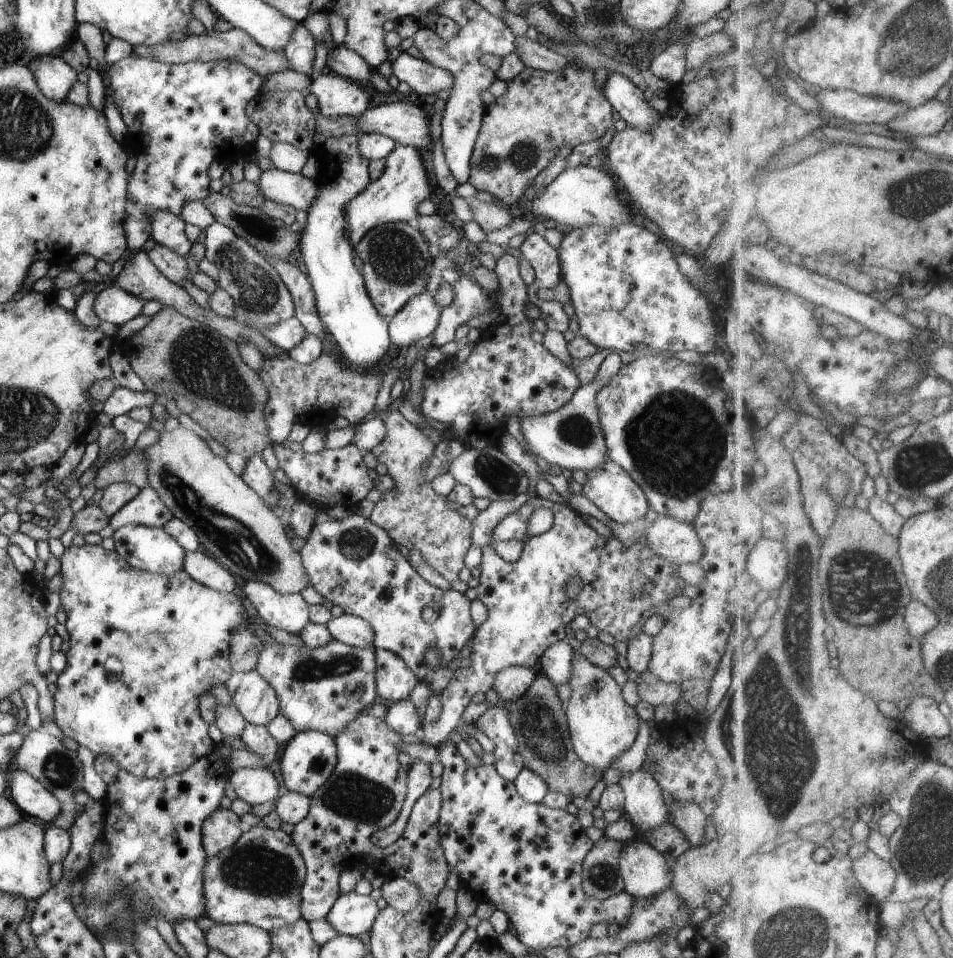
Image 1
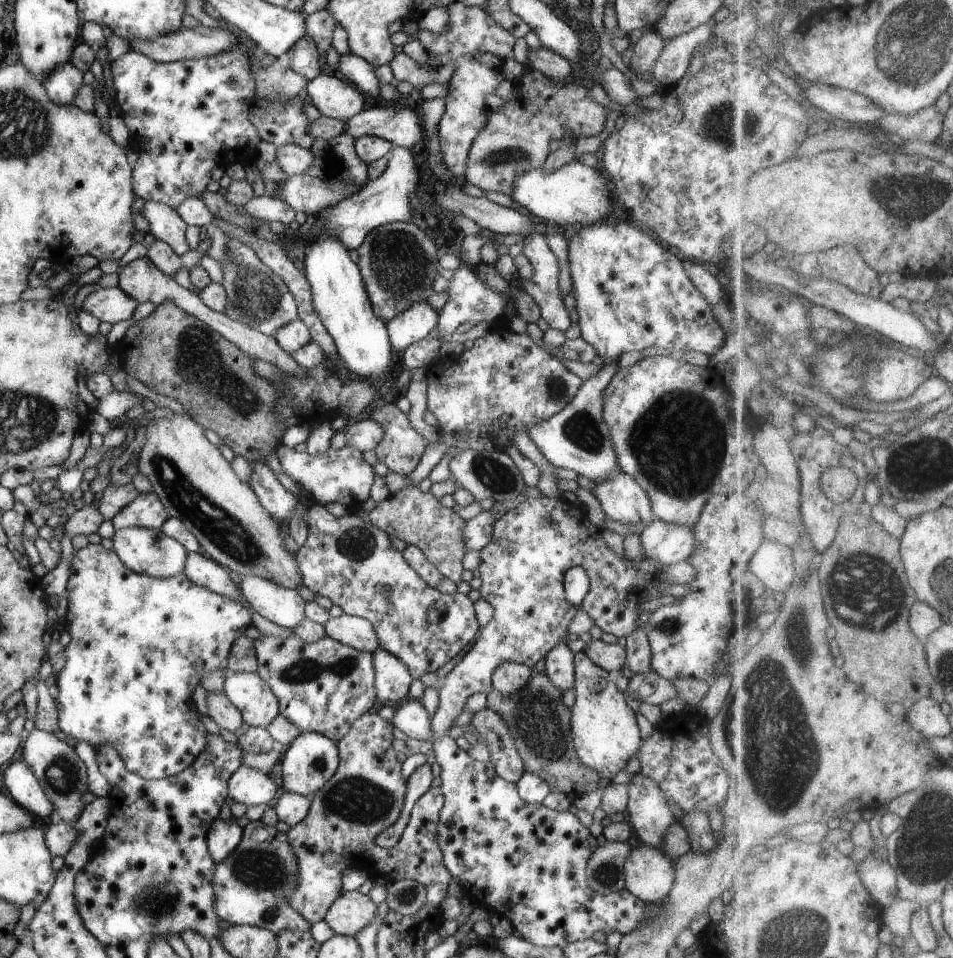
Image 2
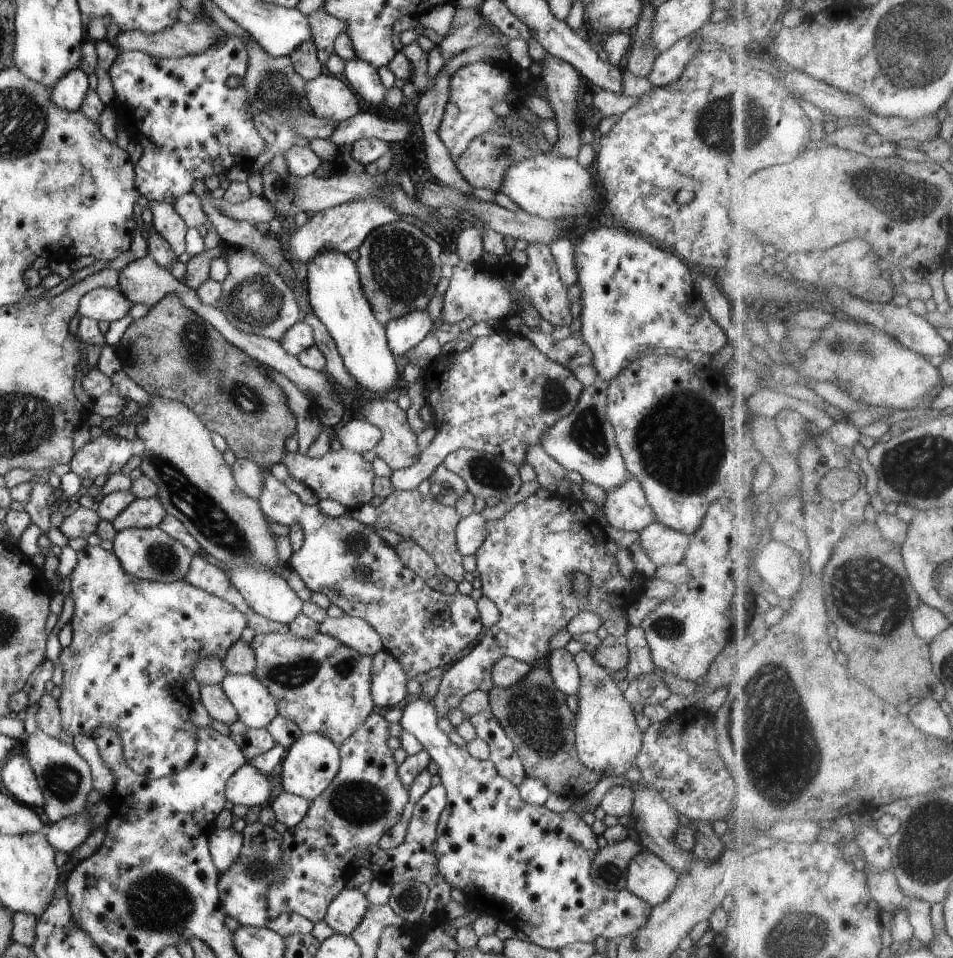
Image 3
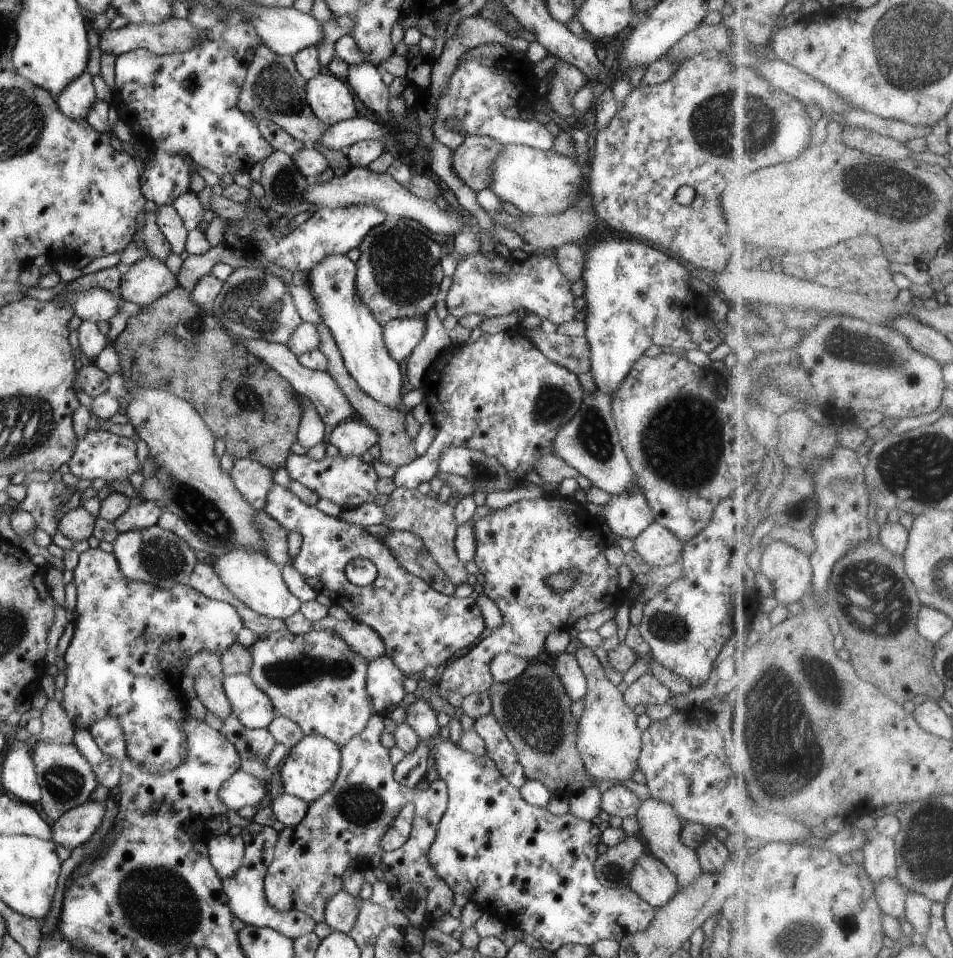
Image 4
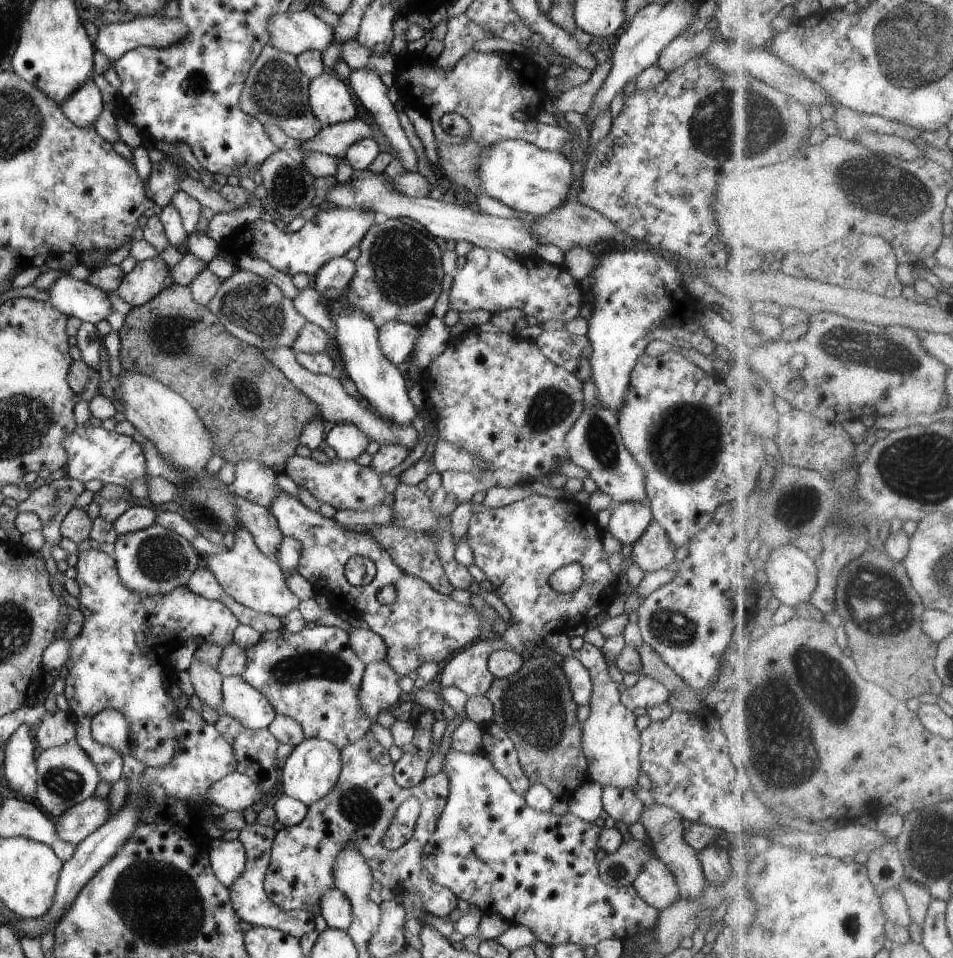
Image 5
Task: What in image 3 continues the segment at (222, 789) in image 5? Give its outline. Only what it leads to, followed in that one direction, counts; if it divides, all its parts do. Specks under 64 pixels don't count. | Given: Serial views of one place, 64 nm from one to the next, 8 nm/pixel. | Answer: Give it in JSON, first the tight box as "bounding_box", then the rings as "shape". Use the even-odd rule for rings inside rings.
{"bounding_box":[226,764,272,806],"shape":[[[243,764],[226,783],[227,800],[238,806],[262,806],[272,798],[272,784],[268,776],[256,767]]]}

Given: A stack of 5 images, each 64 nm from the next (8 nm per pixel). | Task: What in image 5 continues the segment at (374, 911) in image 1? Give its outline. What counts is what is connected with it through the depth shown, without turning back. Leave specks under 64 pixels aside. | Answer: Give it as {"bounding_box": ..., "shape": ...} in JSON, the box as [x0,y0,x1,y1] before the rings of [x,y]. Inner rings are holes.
{"bounding_box":[319,889,353,931],"shape":[[[340,889],[326,891],[319,900],[319,913],[331,929],[345,931],[353,921],[350,899]]]}

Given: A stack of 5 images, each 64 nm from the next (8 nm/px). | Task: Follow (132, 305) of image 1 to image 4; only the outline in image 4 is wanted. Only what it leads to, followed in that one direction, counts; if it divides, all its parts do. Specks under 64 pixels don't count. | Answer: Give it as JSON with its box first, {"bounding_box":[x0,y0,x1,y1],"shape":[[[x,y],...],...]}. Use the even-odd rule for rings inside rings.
{"bounding_box":[71,289,121,323],"shape":[[[90,289],[77,293],[71,303],[76,316],[97,323],[100,320],[108,321],[118,314],[121,298],[106,289]]]}

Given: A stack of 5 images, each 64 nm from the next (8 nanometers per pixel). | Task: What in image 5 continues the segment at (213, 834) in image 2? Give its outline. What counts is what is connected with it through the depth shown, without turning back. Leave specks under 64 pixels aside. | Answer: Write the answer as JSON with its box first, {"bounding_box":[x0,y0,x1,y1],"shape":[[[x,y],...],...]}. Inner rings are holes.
{"bounding_box":[207,839,246,887],"shape":[[[213,839],[207,842],[212,872],[226,887],[231,887],[245,869],[246,855],[240,839]]]}

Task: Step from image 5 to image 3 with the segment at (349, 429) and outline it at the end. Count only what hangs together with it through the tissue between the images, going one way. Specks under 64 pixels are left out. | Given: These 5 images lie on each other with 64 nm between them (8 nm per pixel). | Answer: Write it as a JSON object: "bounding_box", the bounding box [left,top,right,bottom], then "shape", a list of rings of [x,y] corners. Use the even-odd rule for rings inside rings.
{"bounding_box":[334,415,381,454],"shape":[[[353,415],[350,418],[345,419],[345,424],[342,426],[342,430],[338,434],[334,434],[334,437],[340,439],[341,445],[348,450],[362,454],[365,450],[373,450],[381,439],[381,430],[372,423],[369,423],[366,419]]]}

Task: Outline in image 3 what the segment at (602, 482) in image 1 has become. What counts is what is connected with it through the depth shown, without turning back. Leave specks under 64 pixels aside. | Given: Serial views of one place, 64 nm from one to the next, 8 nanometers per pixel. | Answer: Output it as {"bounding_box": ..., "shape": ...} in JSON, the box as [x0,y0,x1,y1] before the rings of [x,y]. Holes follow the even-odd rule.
{"bounding_box":[602,477,655,532],"shape":[[[634,477],[605,490],[602,508],[608,524],[618,530],[640,532],[655,521],[646,493]]]}

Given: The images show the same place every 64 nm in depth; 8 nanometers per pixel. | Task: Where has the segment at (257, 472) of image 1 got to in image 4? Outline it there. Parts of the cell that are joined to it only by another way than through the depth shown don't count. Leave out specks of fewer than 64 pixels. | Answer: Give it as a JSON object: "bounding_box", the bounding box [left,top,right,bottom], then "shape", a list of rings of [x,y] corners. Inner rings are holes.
{"bounding_box":[262,483,486,678],"shape":[[[277,483],[272,485],[266,504],[262,509],[270,518],[281,524],[287,531],[298,531],[303,538],[300,550],[291,559],[291,565],[304,577],[304,580],[316,591],[316,594],[329,596],[332,604],[344,608],[350,618],[370,625],[384,641],[386,654],[396,663],[406,678],[422,672],[426,666],[440,666],[454,658],[456,652],[470,648],[486,628],[482,613],[474,598],[460,598],[436,592],[427,582],[408,572],[394,558],[392,551],[384,541],[368,532],[367,529],[350,524],[338,516],[327,515],[317,506],[306,505],[290,489]],[[352,557],[368,558],[377,568],[376,579],[366,585],[358,586],[350,583],[345,575],[345,564]]]}

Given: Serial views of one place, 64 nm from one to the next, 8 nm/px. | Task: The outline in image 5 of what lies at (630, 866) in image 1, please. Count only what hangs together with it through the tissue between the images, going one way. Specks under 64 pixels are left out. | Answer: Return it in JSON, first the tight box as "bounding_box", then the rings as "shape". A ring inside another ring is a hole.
{"bounding_box":[631,856,681,910],"shape":[[[656,856],[641,866],[631,885],[644,902],[658,910],[672,905],[681,898],[672,871]]]}

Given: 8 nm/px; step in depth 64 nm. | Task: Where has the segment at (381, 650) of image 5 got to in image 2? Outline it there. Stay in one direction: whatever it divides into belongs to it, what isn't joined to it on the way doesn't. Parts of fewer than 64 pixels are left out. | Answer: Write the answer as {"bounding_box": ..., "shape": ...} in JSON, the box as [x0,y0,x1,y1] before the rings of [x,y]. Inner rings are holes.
{"bounding_box":[323,612,379,653],"shape":[[[344,612],[339,617],[331,617],[323,625],[328,637],[356,650],[373,653],[379,648],[376,631],[368,619]]]}

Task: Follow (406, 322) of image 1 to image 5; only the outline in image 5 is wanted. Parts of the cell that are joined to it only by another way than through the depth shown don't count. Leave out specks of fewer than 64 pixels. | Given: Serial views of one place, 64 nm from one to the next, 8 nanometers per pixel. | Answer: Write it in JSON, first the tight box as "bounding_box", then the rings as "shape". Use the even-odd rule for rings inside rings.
{"bounding_box":[379,321,421,364],"shape":[[[402,321],[385,322],[379,327],[379,343],[384,356],[393,363],[402,364],[411,358],[414,345],[421,335],[420,326]]]}

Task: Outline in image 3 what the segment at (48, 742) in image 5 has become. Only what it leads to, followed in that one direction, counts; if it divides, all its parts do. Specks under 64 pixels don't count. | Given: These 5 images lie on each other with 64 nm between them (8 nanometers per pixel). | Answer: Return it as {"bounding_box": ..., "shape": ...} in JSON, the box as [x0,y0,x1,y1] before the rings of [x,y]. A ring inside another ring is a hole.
{"bounding_box":[35,691,74,745],"shape":[[[44,691],[39,698],[38,704],[39,708],[35,714],[35,720],[38,723],[37,728],[52,738],[68,745],[72,744],[74,736],[63,729],[57,700]]]}

